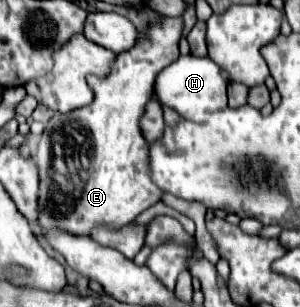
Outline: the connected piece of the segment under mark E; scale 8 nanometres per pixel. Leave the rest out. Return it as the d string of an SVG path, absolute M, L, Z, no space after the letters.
M162 18L158 24L152 24L146 32L146 36L140 34L138 42L134 48L130 48L128 52L122 52L118 54L116 62L114 62L114 72L110 72L106 78L96 78L96 76L88 76L88 84L92 86L94 90L94 102L86 108L78 108L78 110L72 110L68 114L54 114L52 120L46 124L46 130L44 134L40 136L40 144L38 144L38 150L36 150L36 166L38 166L38 174L40 174L40 214L38 214L38 224L44 228L44 230L52 230L52 228L60 228L60 230L66 230L74 236L90 236L94 228L98 226L104 226L104 228L110 228L110 230L116 230L116 228L122 228L130 222L134 222L134 218L144 212L146 208L150 208L152 204L156 204L162 196L162 190L158 190L152 182L150 182L150 176L148 176L148 142L142 138L142 132L140 132L140 126L138 126L138 120L140 116L144 114L144 106L146 102L150 100L150 94L152 94L152 88L154 88L154 80L158 76L158 72L162 68L166 68L168 64L172 64L176 58L180 56L179 41L180 34L182 34L182 18Z

